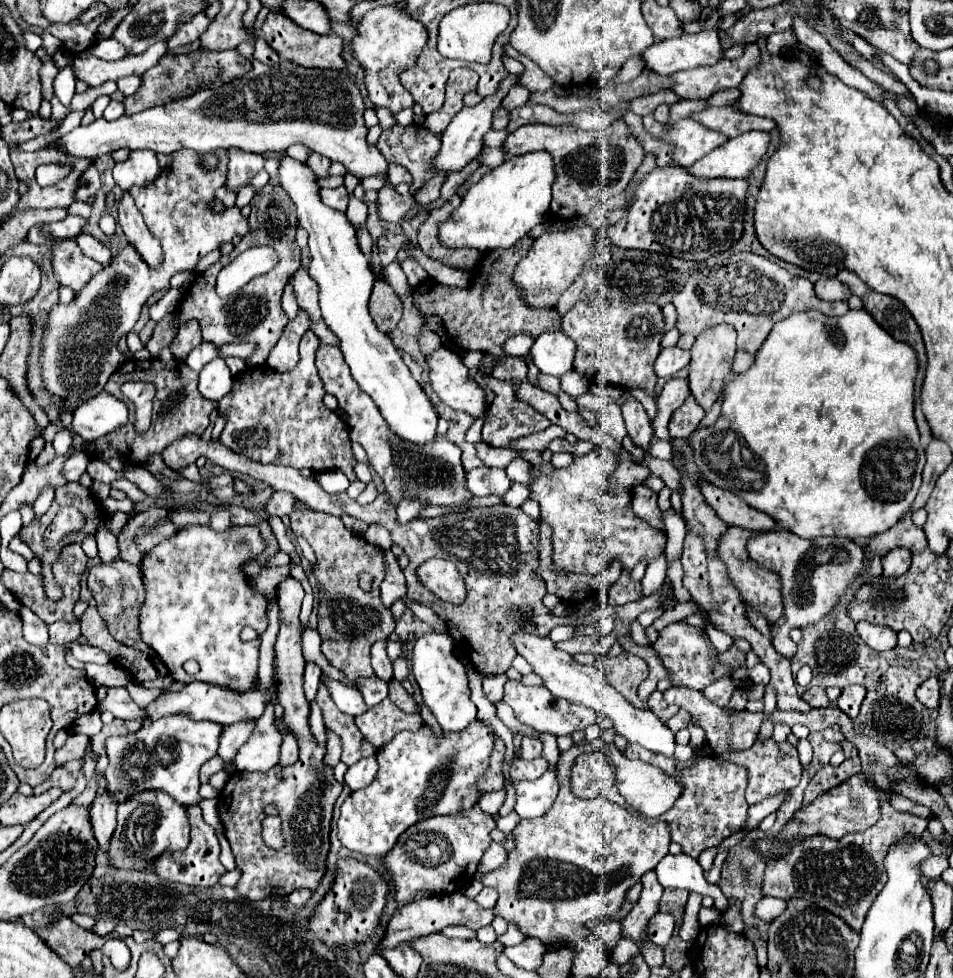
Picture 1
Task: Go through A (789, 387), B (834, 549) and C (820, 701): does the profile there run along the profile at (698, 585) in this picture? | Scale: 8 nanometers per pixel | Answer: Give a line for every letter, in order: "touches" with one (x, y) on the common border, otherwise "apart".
A: touches (692, 457)
B: touches (777, 652)
C: touches (807, 703)

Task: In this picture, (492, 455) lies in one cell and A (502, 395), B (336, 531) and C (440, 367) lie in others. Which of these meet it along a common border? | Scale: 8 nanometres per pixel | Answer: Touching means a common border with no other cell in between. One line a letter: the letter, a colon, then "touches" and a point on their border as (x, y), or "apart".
A: touches (493, 446)
B: apart
C: apart

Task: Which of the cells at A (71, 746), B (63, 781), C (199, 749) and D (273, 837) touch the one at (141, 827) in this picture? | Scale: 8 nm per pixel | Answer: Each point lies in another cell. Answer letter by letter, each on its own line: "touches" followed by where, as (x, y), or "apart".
A: apart
B: apart
C: touches (155, 790)
D: apart

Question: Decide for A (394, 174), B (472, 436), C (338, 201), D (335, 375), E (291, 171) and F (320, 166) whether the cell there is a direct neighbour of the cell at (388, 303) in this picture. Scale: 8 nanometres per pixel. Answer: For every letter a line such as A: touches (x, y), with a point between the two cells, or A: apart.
A: apart
B: apart
C: apart
D: apart
E: touches (369, 311)
F: apart

